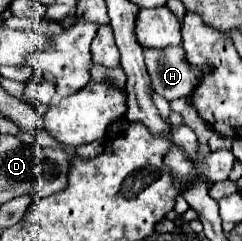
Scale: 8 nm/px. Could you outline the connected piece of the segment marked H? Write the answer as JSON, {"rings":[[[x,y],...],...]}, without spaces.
{"rings":[[[183,45],[167,49],[143,49],[145,67],[151,75],[151,89],[167,101],[187,97],[203,77],[201,67],[191,65]]]}

